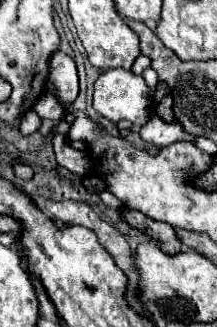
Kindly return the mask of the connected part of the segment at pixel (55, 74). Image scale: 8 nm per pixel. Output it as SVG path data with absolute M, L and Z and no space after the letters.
M62 51L50 57L48 79L56 85L56 97L64 103L72 103L78 97L78 73L74 59Z

